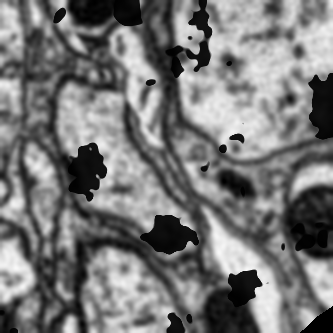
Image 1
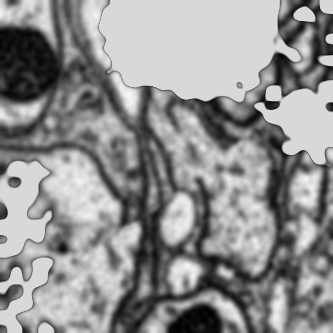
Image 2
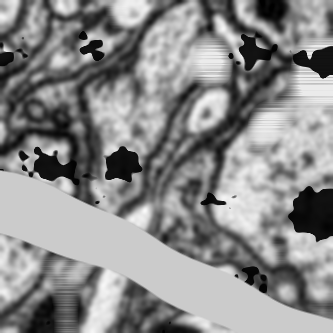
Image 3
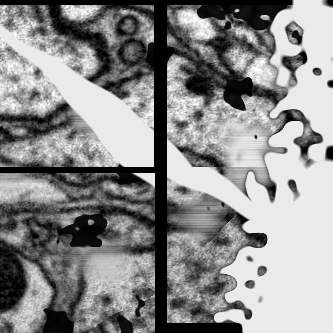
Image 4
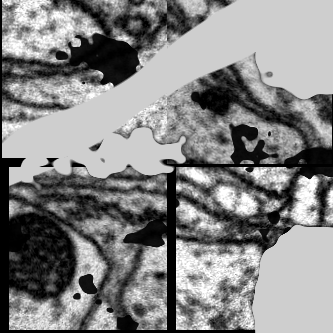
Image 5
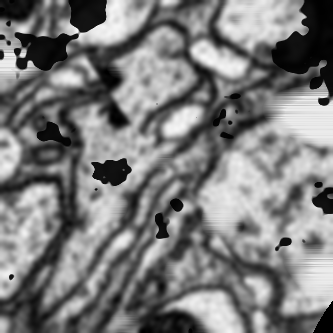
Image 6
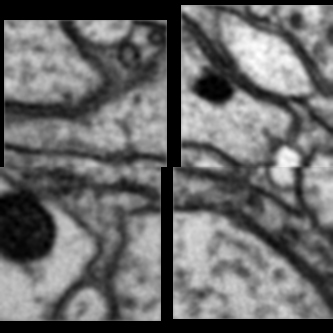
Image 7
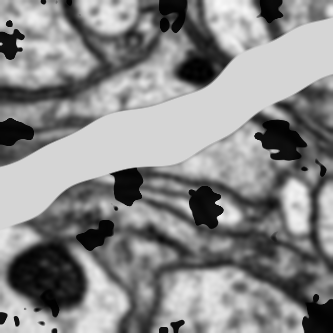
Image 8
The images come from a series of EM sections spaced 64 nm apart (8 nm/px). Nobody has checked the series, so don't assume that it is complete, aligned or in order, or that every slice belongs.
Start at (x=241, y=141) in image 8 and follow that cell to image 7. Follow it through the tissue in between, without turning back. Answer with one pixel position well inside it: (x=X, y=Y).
(x=187, y=99)

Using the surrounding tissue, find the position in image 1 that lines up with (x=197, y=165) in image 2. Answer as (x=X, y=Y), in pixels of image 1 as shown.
(x=136, y=197)

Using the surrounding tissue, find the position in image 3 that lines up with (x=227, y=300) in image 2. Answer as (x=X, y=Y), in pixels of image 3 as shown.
(x=238, y=1)

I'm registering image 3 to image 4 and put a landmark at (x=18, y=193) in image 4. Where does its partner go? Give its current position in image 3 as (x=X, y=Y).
(x=109, y=291)

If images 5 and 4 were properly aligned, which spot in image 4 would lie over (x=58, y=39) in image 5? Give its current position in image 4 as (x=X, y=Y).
(x=36, y=87)

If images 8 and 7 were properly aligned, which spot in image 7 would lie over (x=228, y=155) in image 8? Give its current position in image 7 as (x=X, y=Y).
(x=218, y=121)

